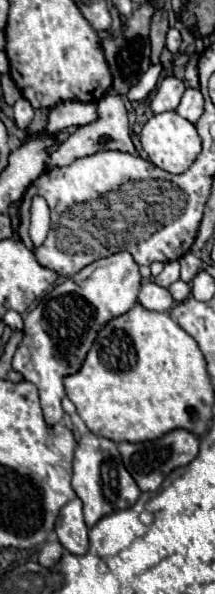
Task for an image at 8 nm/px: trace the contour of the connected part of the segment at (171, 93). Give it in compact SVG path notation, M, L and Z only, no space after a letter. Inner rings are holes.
M175 75L165 77L165 79L159 83L155 97L151 99L151 111L153 111L153 113L175 111L177 105L179 105L179 101L181 101L183 91L185 91L183 79L175 77Z

